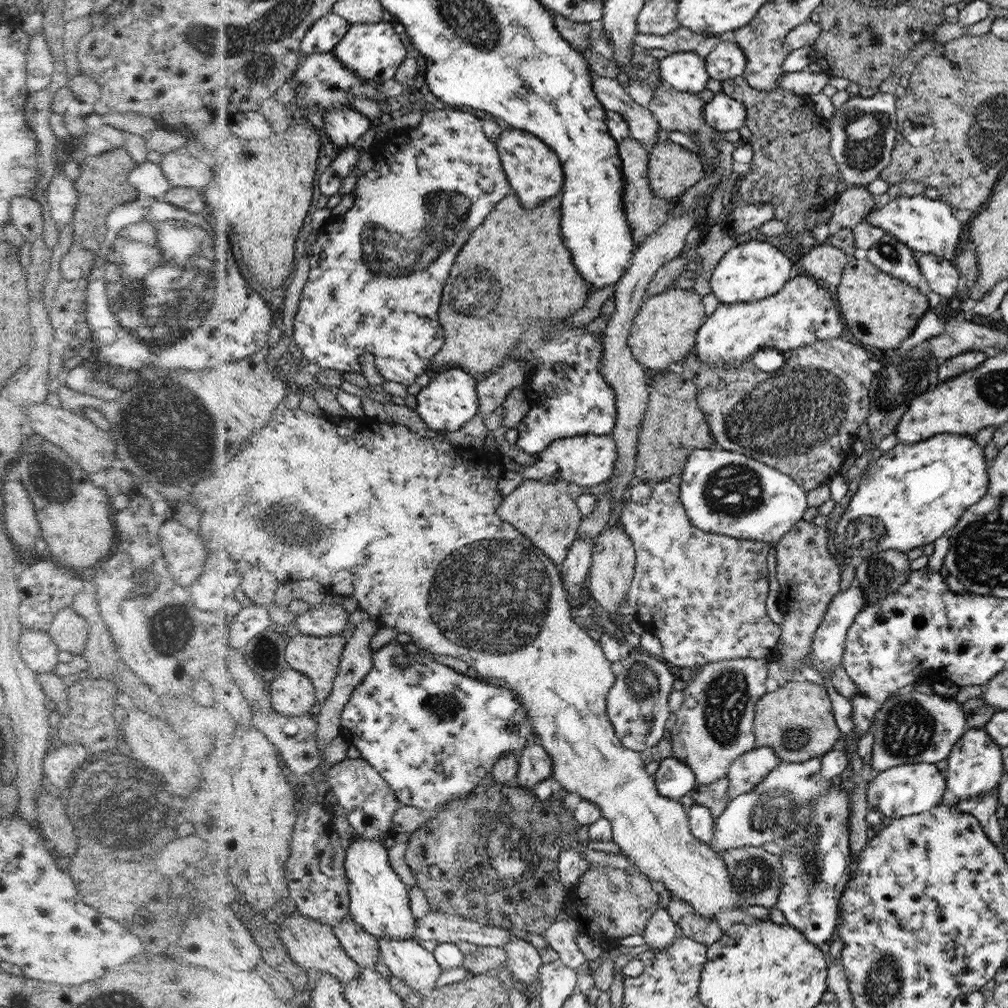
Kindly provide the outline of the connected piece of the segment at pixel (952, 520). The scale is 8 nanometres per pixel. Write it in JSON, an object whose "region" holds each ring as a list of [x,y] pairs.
{"region":[[[942,432],[913,445],[899,442],[868,466],[861,475],[858,490],[836,524],[836,552],[848,558],[863,559],[874,552],[890,549],[907,553],[913,548],[933,543],[946,530],[958,524],[964,512],[978,503],[990,488],[990,464],[986,461],[986,452],[976,445],[974,438],[968,434]]]}

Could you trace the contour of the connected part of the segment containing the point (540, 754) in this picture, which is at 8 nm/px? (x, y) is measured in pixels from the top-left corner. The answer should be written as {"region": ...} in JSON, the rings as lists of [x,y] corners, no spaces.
{"region":[[[527,744],[523,752],[517,756],[518,771],[515,784],[528,791],[533,791],[534,786],[554,774],[554,762],[550,754],[540,744]]]}

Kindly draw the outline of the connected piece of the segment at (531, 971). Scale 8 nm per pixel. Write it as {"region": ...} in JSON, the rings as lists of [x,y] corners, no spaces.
{"region":[[[516,934],[503,946],[503,949],[507,954],[506,967],[512,976],[524,984],[532,984],[537,980],[540,967],[543,965],[538,949],[522,939],[521,935]]]}

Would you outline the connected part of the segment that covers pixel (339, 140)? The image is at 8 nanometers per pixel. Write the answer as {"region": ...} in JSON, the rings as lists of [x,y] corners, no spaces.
{"region":[[[343,106],[324,114],[325,130],[338,147],[353,146],[375,123],[359,109]]]}

